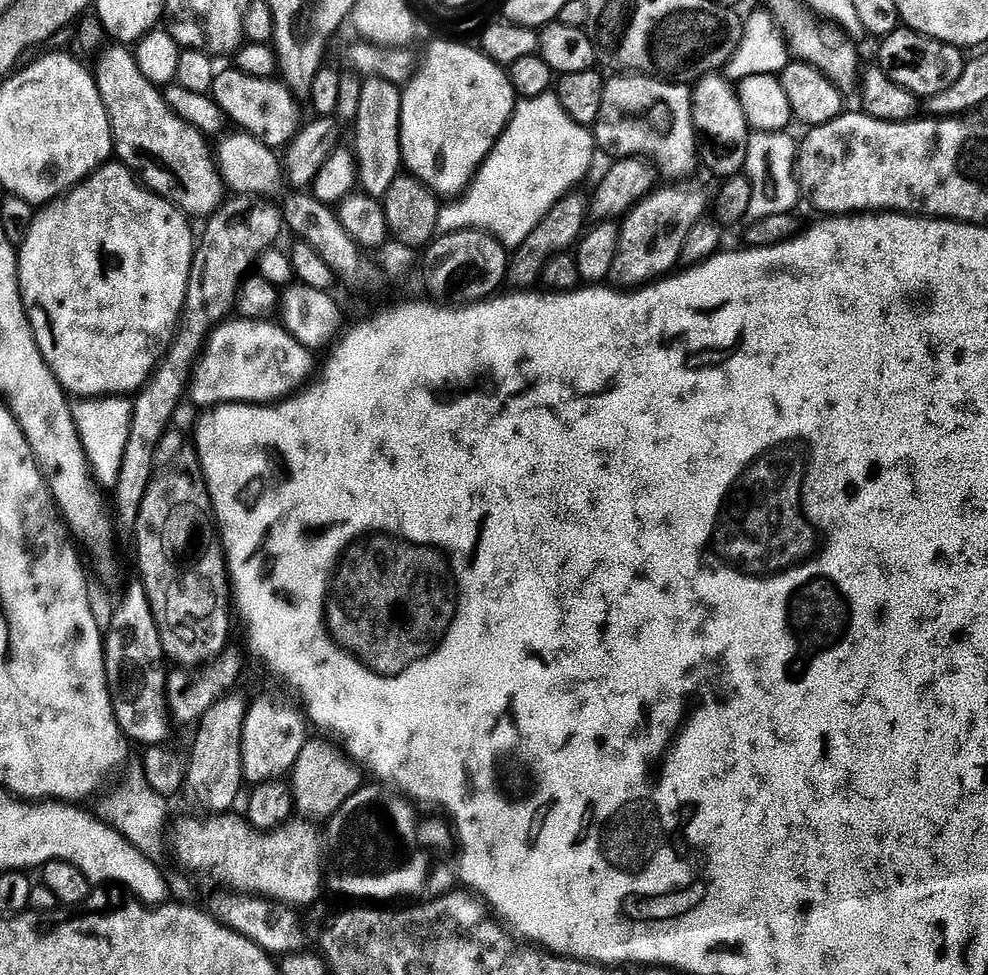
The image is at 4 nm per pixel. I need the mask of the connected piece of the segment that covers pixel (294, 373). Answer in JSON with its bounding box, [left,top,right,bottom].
[190,318,313,410]

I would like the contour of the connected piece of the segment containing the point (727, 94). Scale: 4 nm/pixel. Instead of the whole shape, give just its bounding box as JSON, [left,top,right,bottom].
[692,74,750,178]

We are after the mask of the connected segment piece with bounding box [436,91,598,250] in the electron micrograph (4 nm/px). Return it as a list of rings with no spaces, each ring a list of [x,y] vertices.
[[[555,91],[547,92],[541,96],[530,96],[521,99],[512,112],[512,117],[508,119],[508,124],[504,128],[504,132],[496,139],[496,144],[492,147],[492,152],[485,158],[484,163],[476,169],[476,175],[472,177],[471,184],[464,189],[461,195],[455,197],[451,202],[445,203],[443,207],[441,207],[440,213],[438,214],[438,222],[436,223],[437,233],[461,232],[463,228],[479,228],[480,231],[489,232],[490,235],[502,241],[505,248],[515,250],[519,248],[520,243],[543,222],[548,211],[551,210],[561,198],[568,195],[568,193],[573,191],[577,186],[580,186],[580,183],[584,180],[584,175],[591,170],[592,159],[594,159],[595,156],[598,156],[598,149],[593,133],[589,131],[585,125],[574,122],[574,118],[570,118],[570,114],[566,114],[560,97]]]

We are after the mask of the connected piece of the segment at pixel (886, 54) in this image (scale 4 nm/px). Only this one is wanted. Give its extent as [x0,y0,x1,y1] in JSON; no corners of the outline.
[878,26,966,98]

